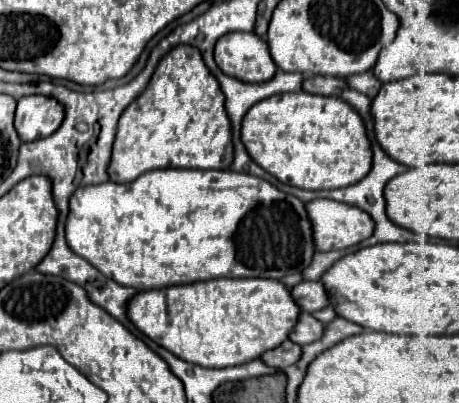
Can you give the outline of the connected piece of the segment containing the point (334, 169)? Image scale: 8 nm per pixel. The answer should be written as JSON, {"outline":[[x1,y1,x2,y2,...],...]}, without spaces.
{"outline":[[298,91,298,93,284,93,262,99,256,105,252,105,244,115,240,139,252,161,256,161,270,175,274,175,280,183,300,189,316,191,316,189,348,187,360,181,360,177,366,177,368,169,372,167,372,151,364,123,360,115,340,97,324,97,324,95]]}

